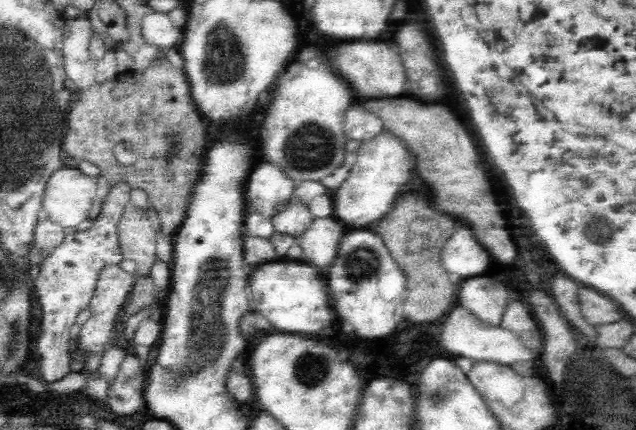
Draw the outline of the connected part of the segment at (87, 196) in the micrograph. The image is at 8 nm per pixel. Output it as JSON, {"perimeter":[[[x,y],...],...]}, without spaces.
{"perimeter":[[[64,166],[50,175],[42,208],[50,222],[62,228],[74,228],[89,219],[96,189],[96,178],[84,174],[78,167]]]}

